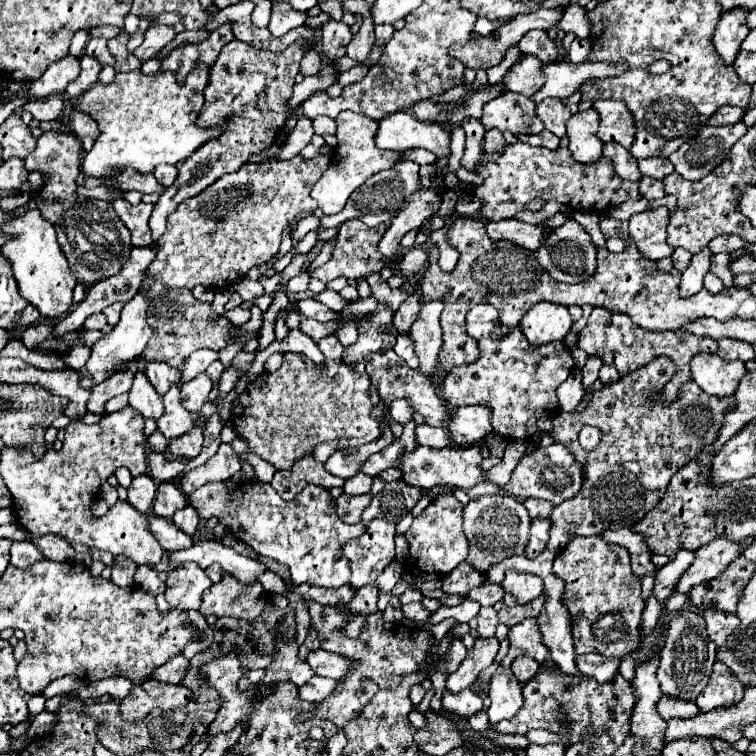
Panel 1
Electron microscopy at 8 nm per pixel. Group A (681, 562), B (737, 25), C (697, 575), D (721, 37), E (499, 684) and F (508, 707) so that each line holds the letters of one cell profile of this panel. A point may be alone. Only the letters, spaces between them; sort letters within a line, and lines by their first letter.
A
B D
C
E F

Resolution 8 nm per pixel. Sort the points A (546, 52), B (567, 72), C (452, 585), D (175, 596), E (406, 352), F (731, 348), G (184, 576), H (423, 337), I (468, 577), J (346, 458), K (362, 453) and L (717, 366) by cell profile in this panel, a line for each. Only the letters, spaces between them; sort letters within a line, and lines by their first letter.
A
B
C I
D G
E
F
H
J K
L

